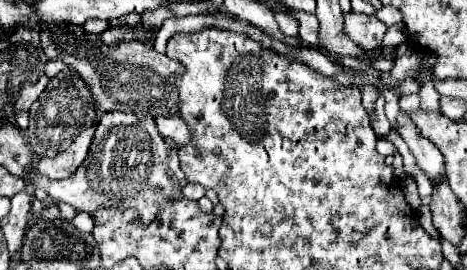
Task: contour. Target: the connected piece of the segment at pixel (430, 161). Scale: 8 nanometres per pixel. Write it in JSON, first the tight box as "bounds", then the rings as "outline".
{"bounds":[395,111,445,181],"outline":[[[399,111],[397,115],[397,121],[395,121],[395,131],[401,135],[401,139],[409,145],[411,153],[415,155],[419,167],[427,173],[427,177],[433,181],[433,179],[439,179],[443,173],[445,173],[445,167],[443,167],[443,155],[441,151],[429,141],[425,139],[417,127],[413,125],[413,121],[409,119],[409,115],[405,111]]]}

